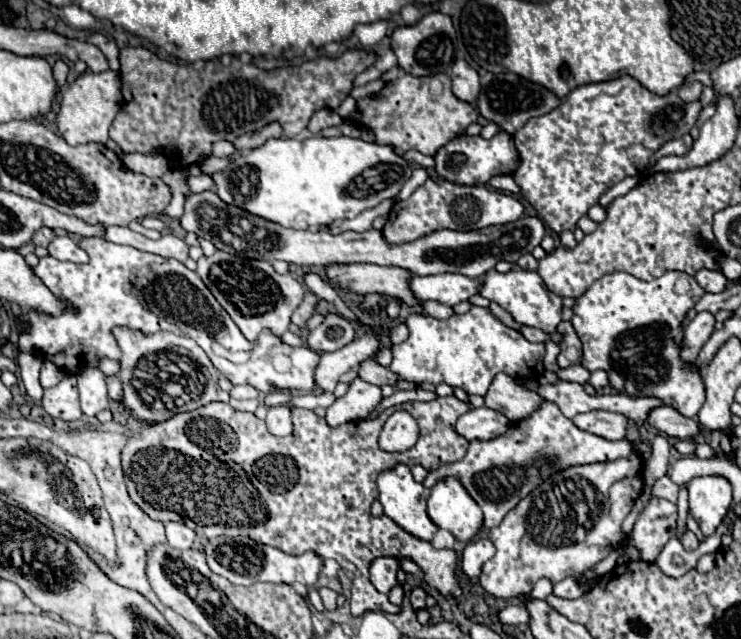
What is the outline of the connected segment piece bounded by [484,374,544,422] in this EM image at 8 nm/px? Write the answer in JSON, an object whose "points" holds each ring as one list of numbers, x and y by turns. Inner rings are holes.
{"points":[[506,374,494,378,494,384,490,386,484,400,488,408,502,412,510,422,524,420,526,416,536,412,544,402,538,392,518,384]]}

